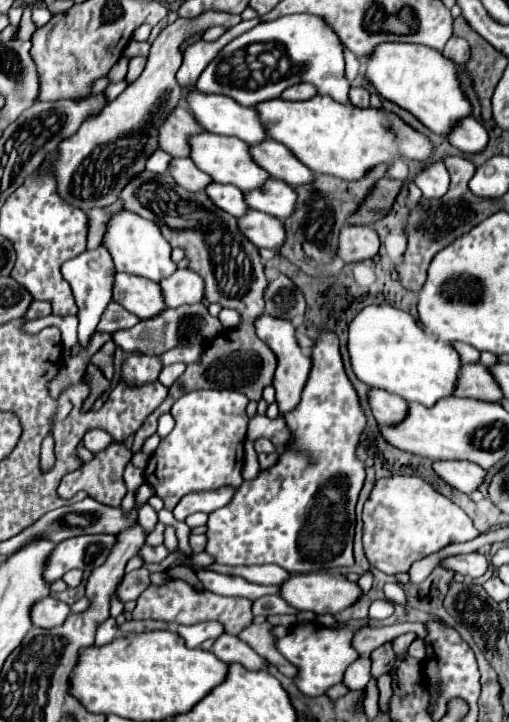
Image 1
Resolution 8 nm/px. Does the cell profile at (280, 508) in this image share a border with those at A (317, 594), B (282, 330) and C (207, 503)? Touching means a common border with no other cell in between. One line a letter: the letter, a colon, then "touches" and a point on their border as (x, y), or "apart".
A: touches (311, 571)
B: touches (304, 385)
C: touches (225, 504)

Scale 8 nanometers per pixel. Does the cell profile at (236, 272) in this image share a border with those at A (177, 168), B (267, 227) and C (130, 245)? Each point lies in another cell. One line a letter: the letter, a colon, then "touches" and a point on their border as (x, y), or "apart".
A: touches (181, 185)
B: touches (245, 236)
C: touches (151, 221)

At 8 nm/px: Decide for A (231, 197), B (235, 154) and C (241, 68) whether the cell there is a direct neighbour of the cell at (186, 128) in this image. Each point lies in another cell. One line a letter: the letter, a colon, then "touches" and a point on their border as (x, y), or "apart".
A: apart
B: touches (188, 143)
C: apart

